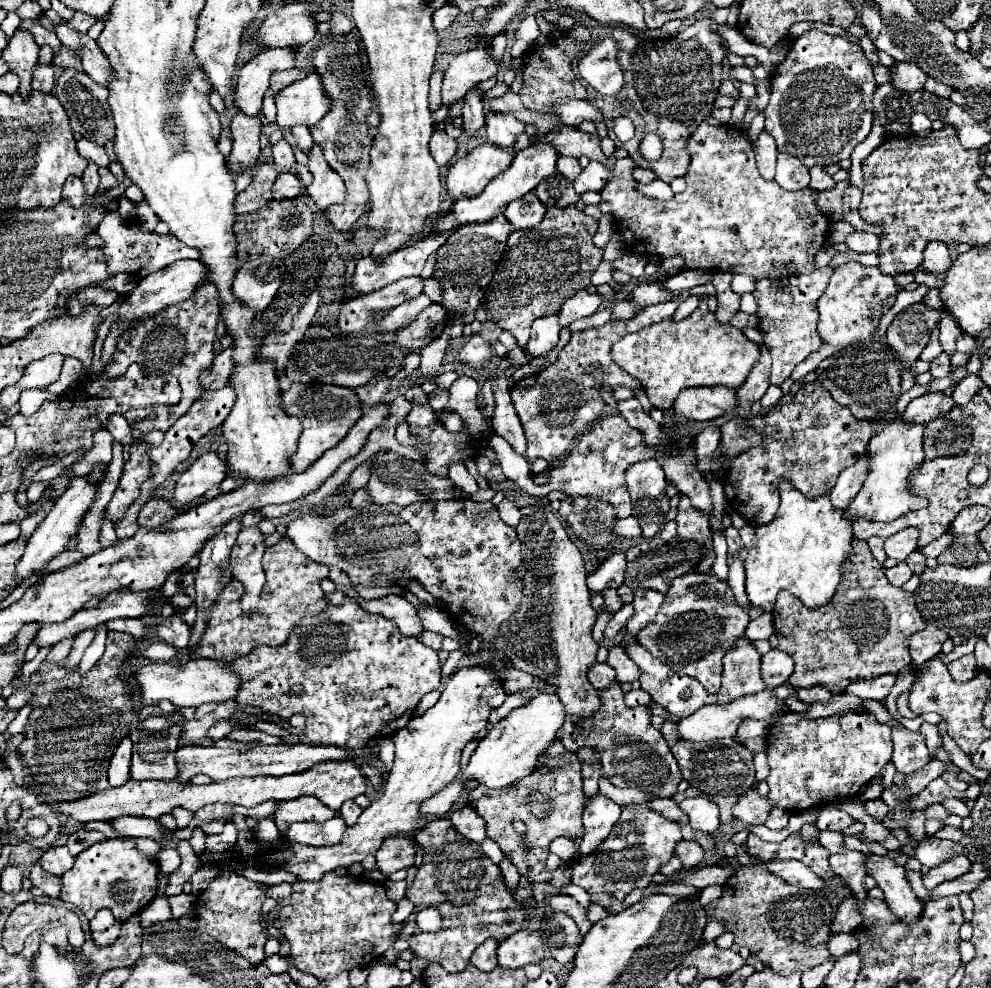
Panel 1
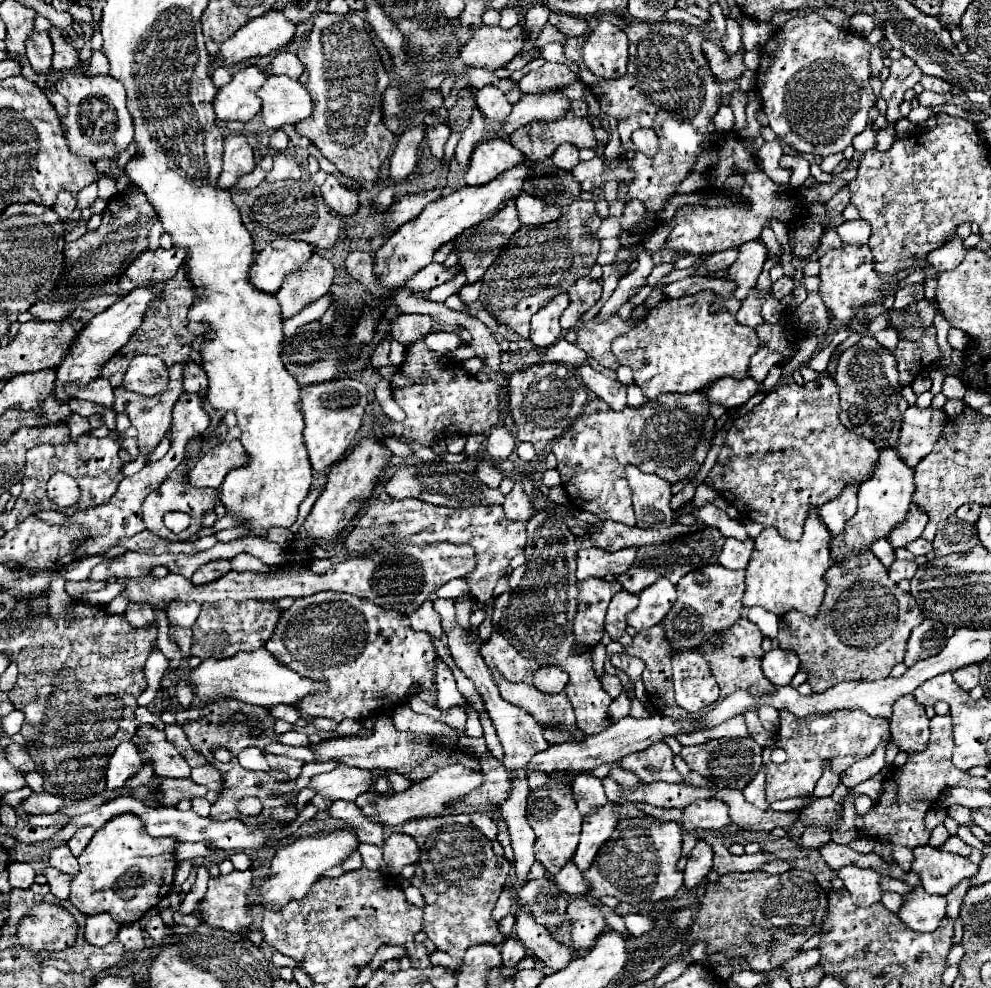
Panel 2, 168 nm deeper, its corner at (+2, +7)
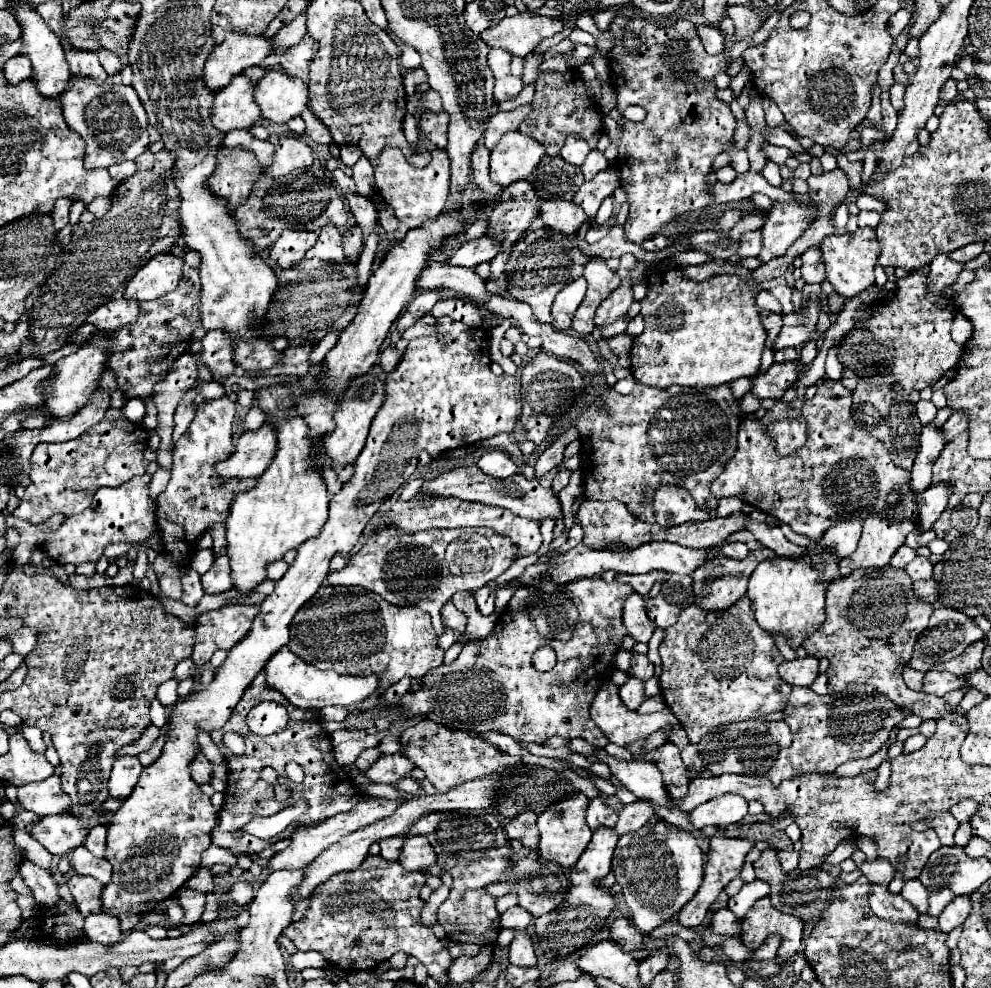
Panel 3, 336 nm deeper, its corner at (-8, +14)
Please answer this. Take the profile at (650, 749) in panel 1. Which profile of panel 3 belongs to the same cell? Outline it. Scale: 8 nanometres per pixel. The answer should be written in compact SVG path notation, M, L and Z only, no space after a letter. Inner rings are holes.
M671 741L663 743L661 747L649 751L651 761L657 765L657 769L661 769L667 785L669 785L669 793L671 797L683 797L687 793L687 785L689 785L689 777L687 777L687 769L679 757L679 747L673 745Z

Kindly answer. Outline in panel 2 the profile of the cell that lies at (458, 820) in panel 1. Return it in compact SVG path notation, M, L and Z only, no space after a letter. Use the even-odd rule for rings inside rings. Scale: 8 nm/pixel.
M475 812L475 814L471 814L471 818L473 818L473 824L475 824L489 840L495 840L495 838L497 838L497 824L495 824L487 814Z

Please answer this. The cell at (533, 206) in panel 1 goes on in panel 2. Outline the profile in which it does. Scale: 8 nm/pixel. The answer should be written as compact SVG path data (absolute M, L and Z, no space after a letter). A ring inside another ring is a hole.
M527 194L517 196L517 212L519 212L519 220L525 226L541 226L553 220L559 220L563 216L561 208L549 206L543 200L537 200Z

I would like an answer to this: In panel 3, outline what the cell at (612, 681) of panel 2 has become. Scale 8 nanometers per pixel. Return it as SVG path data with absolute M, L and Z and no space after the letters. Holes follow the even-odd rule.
M629 677L621 687L619 687L619 695L621 695L621 701L629 707L629 709L637 709L643 699L645 699L645 693L643 693L643 681L639 681L637 677Z

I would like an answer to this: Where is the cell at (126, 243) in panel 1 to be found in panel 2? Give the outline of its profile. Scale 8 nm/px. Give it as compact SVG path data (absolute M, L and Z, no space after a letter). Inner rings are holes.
M171 248L171 250L147 250L143 252L119 278L119 288L123 294L131 292L131 288L139 288L139 284L157 284L171 280L177 268L183 264L185 248Z

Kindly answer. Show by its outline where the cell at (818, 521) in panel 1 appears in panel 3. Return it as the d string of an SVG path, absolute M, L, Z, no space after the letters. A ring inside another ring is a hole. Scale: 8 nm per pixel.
M819 543L815 547L805 547L805 555L791 559L791 557L773 557L773 559L765 559L757 565L757 569L753 571L753 575L749 577L749 587L747 587L747 597L751 599L751 605L755 609L755 619L761 627L765 627L765 631L769 633L781 633L785 637L791 637L789 645L795 649L801 645L801 641L805 637L809 637L811 633L817 631L817 627L825 621L825 581L831 581L839 575L837 571L837 553L833 553L833 549L829 547L821 547ZM819 555L821 565L815 567L813 565L813 557Z

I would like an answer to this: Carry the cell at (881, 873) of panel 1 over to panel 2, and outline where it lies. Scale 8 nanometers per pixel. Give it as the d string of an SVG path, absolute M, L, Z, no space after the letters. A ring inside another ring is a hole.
M917 886L909 898L905 898L899 918L917 932L933 932L939 928L941 920L947 914L947 900L941 896L927 894Z

